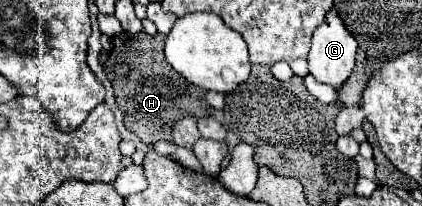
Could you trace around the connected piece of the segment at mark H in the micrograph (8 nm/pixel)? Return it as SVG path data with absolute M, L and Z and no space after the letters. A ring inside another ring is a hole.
M91 26L91 36L89 36L89 50L87 50L87 64L91 68L91 72L97 76L97 80L105 86L107 96L105 102L113 108L117 106L123 114L125 114L125 128L133 134L137 134L145 144L153 146L159 140L171 140L171 132L163 132L163 126L171 128L173 122L181 120L183 116L209 116L213 110L207 106L205 102L205 90L195 88L191 84L187 84L187 80L177 74L169 62L163 56L163 42L165 36L157 34L157 36L149 36L145 32L141 34L119 34L115 36L115 42L127 42L127 64L131 64L131 72L127 74L127 78L117 78L117 76L109 76L103 72L103 66L97 60L97 54L101 50L99 44L99 28ZM115 88L115 94L113 94ZM117 100L117 104L115 104Z

